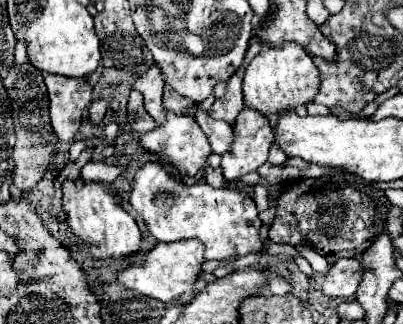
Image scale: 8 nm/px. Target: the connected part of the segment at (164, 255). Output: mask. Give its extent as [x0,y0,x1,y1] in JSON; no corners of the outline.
[116,238,204,302]

